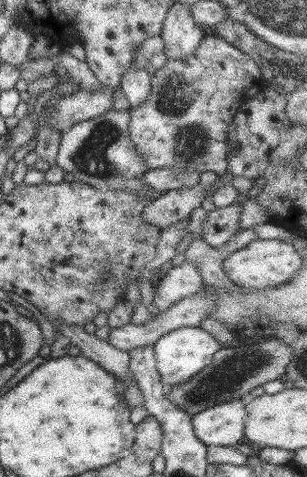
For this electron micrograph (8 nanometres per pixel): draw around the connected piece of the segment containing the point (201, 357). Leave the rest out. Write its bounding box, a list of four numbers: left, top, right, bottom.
[154,326,222,389]

